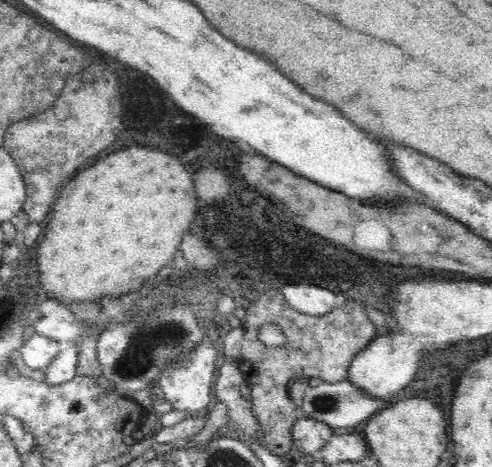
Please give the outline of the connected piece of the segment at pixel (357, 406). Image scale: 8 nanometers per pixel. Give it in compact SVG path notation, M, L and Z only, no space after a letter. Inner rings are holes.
M348 379L336 384L324 381L318 386L311 386L306 389L299 412L301 416L325 422L332 429L346 426L353 426L359 429L366 420L380 412L390 402L389 400L378 400L368 396L363 390L352 385Z

